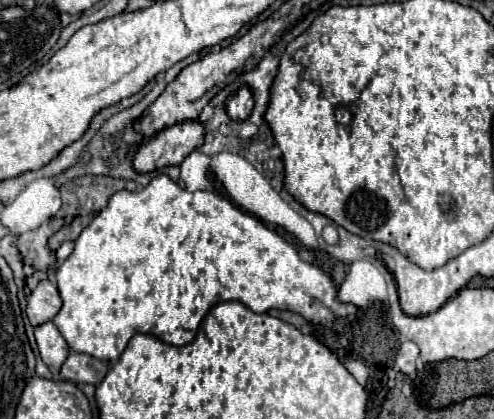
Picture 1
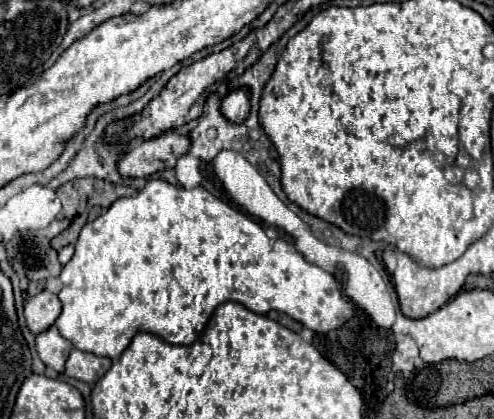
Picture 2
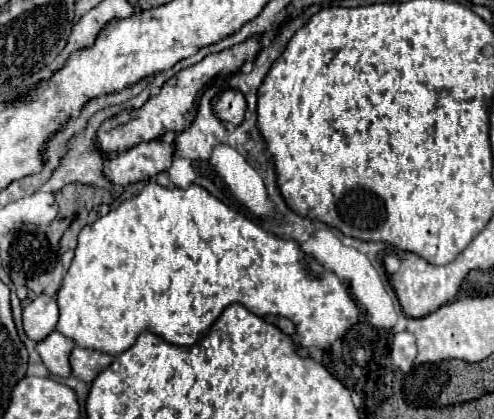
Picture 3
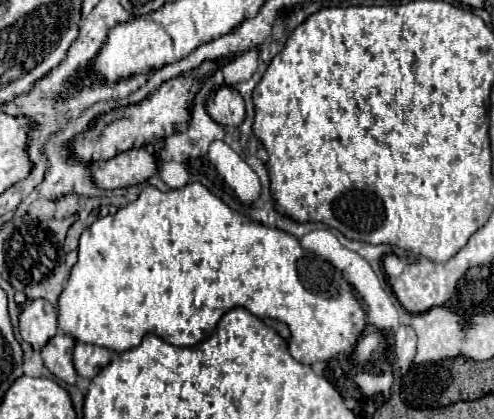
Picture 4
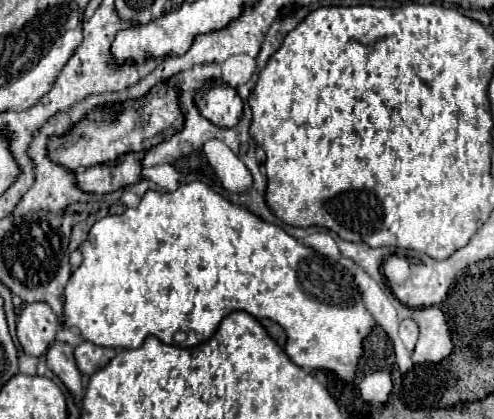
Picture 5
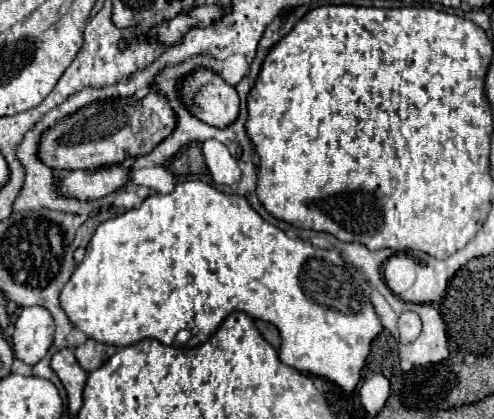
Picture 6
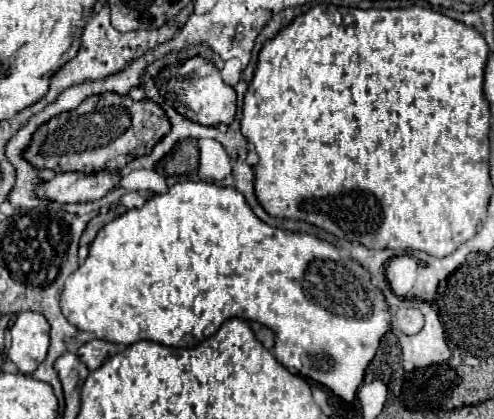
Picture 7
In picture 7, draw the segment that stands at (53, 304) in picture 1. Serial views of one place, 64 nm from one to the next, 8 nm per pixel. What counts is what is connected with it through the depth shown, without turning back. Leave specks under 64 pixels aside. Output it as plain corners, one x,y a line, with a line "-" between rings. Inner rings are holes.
22,312
12,326
12,348
6,352
20,372
32,374
46,358
50,346
50,324
40,312

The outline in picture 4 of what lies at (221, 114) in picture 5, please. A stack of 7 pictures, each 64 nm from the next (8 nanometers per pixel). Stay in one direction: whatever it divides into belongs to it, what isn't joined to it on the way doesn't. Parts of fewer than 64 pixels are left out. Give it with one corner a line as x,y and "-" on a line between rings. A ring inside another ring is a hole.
230,86
218,88
206,108
212,120
216,120
220,126
238,126
244,120
244,100
240,92

